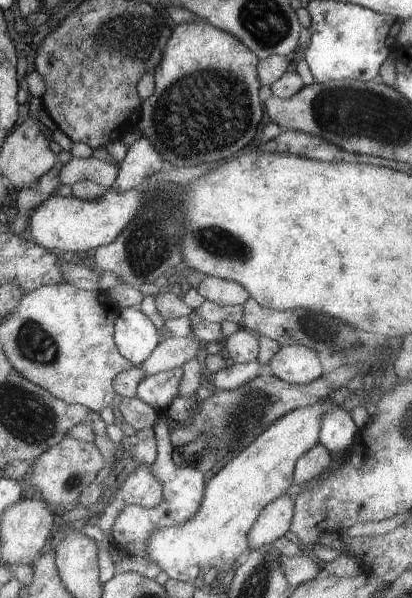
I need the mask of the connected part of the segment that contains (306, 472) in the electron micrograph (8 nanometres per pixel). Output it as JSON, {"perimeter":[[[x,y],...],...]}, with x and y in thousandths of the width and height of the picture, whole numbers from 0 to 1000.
{"perimeter":[[[765,742],[743,754],[721,771],[714,781],[714,808],[740,811],[784,798],[808,781],[803,758],[786,744]]]}

